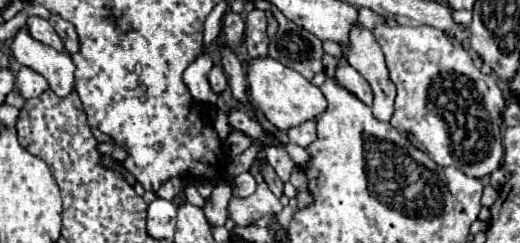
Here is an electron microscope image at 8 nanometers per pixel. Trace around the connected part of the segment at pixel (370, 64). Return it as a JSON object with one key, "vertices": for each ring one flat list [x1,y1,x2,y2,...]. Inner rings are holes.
{"vertices":[[354,24,354,28,350,28,350,40,346,46,346,62,356,68,372,86,374,92,374,104,372,104,372,112,378,120,388,122,392,112,394,112,394,84,388,78,388,70,384,64,384,54,374,38,374,34,360,26]]}

